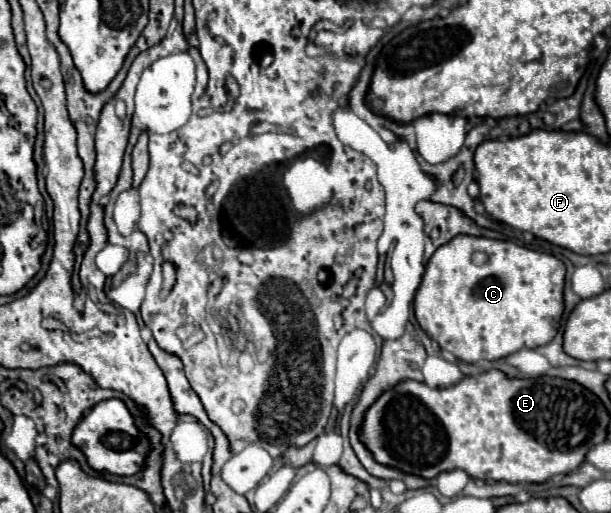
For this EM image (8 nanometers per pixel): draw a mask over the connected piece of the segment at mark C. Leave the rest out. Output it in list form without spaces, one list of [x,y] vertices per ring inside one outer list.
[[[460,234],[460,238],[452,238],[448,246],[440,246],[428,260],[414,298],[414,314],[426,334],[458,360],[468,364],[478,360],[500,360],[518,350],[552,342],[564,314],[564,278],[566,266],[552,254],[536,252],[510,240]]]

